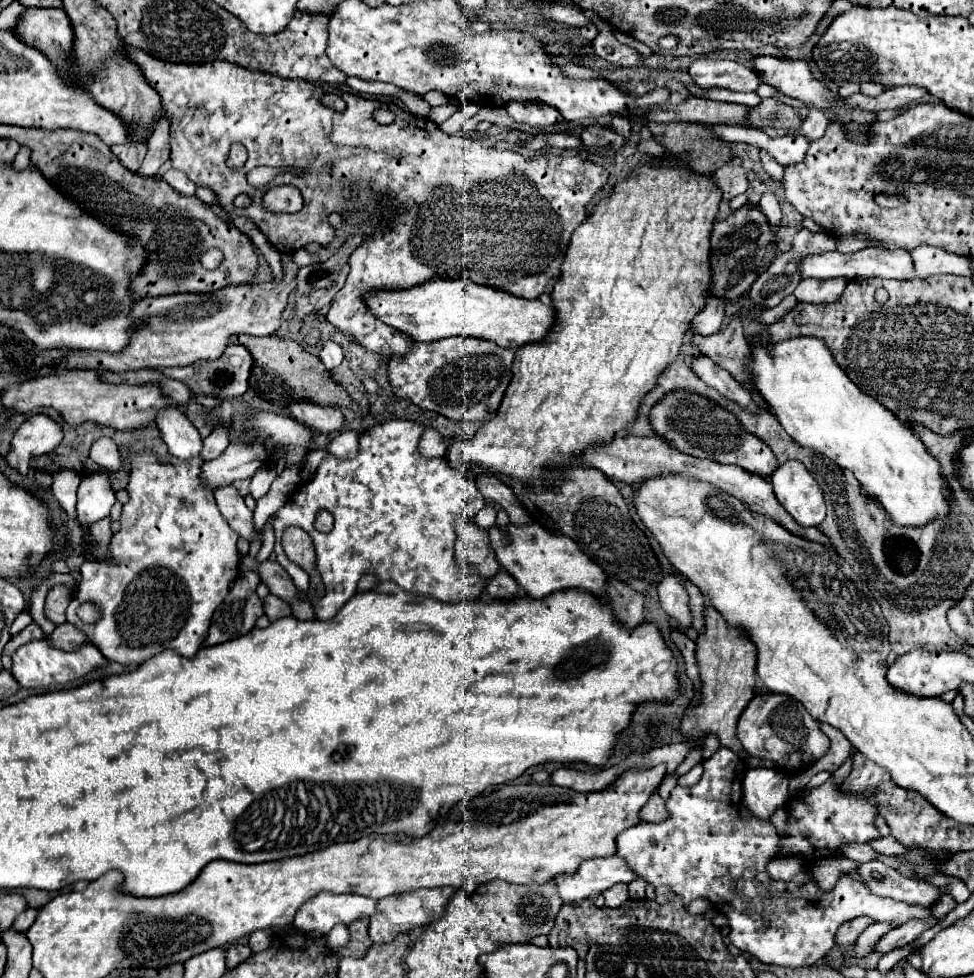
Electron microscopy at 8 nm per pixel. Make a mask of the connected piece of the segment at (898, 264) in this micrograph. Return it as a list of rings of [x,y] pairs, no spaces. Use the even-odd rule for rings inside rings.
[[[863,249],[851,255],[843,255],[839,251],[823,253],[823,255],[811,255],[801,261],[801,275],[803,277],[817,277],[817,279],[829,279],[829,277],[847,277],[847,279],[899,279],[909,281],[915,277],[913,261],[909,251],[897,249],[897,251],[881,251],[881,249]]]

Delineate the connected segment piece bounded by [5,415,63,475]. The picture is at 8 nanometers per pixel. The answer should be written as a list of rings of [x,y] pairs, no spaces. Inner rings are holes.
[[[33,415],[15,431],[11,439],[11,449],[5,459],[13,469],[25,475],[29,471],[29,457],[41,455],[43,451],[53,451],[61,443],[61,439],[61,427],[53,419],[45,415]]]

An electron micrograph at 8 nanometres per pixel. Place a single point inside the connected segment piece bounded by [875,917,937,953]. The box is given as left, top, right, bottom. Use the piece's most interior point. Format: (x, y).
(904, 934)

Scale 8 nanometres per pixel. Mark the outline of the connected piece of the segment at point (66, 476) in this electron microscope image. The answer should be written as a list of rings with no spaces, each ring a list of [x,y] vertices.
[[[59,471],[53,475],[53,495],[59,499],[61,507],[67,511],[67,519],[75,519],[75,493],[79,487],[81,475],[77,475],[75,471]]]

